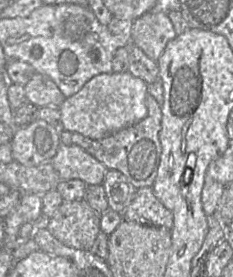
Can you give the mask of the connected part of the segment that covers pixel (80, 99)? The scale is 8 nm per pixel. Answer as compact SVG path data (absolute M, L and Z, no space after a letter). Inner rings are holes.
M128 71L92 77L76 94L66 98L59 106L64 130L100 140L136 124L147 116L147 87L143 80Z

